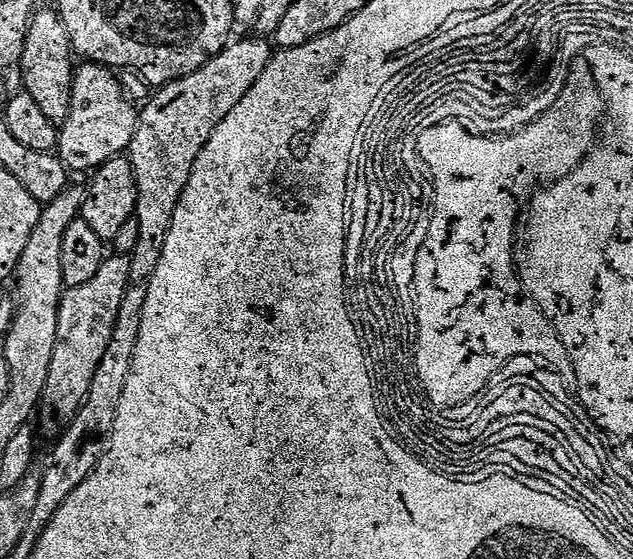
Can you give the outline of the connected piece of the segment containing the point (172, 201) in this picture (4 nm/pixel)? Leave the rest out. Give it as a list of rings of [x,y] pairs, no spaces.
[[[260,36],[246,38],[238,42],[231,41],[218,55],[212,57],[196,71],[180,80],[174,80],[170,84],[163,85],[160,92],[148,105],[138,112],[136,132],[132,135],[130,145],[130,159],[132,161],[132,173],[136,179],[136,210],[134,213],[134,228],[136,224],[136,245],[130,251],[130,274],[128,286],[124,290],[124,304],[143,305],[145,294],[148,291],[148,283],[152,275],[156,273],[156,267],[160,261],[160,254],[164,249],[164,239],[170,228],[172,215],[178,206],[178,202],[184,193],[184,185],[188,183],[188,175],[192,172],[192,165],[196,163],[198,154],[206,146],[206,142],[212,136],[212,131],[224,121],[226,114],[234,110],[234,106],[245,94],[251,90],[255,82],[268,68],[274,52],[271,43]]]

